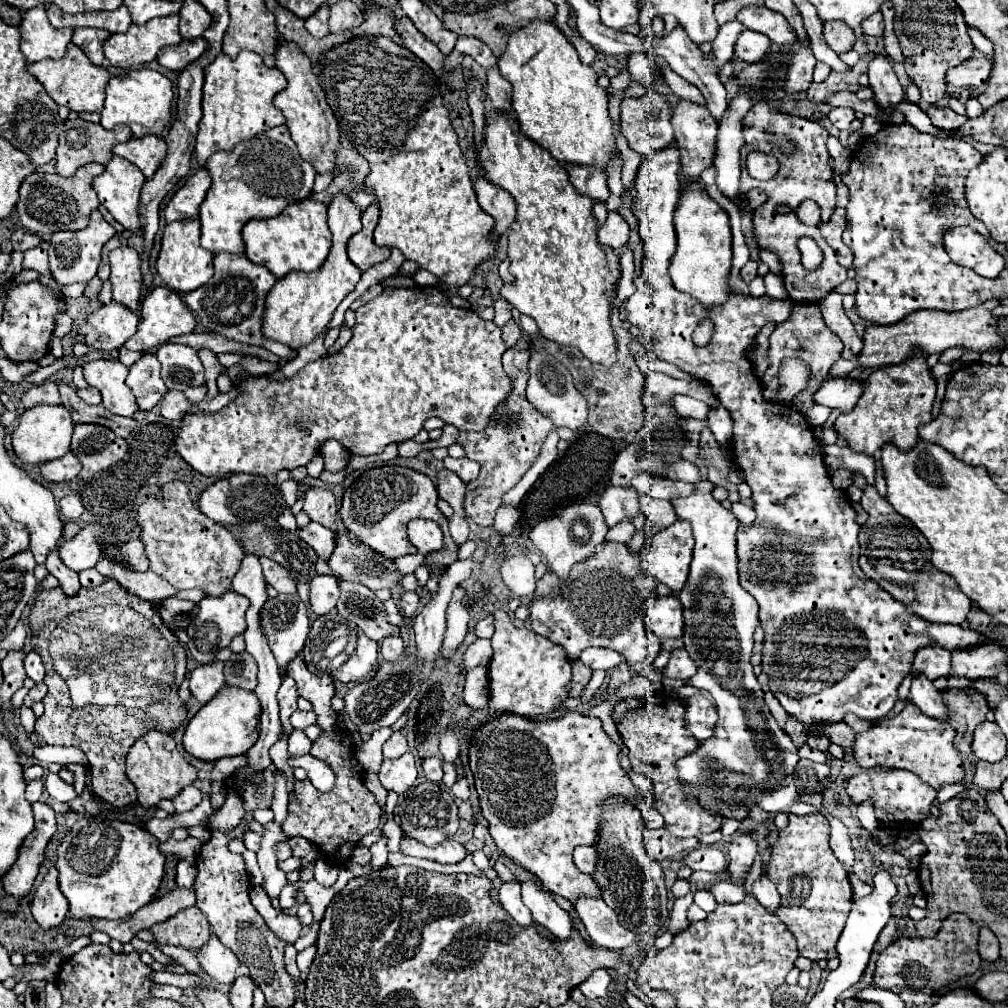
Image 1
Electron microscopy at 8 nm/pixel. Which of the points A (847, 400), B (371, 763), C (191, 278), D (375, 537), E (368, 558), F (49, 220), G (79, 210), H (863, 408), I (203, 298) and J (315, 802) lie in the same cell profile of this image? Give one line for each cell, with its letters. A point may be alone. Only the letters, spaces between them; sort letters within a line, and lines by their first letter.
A
B
C
D
E
F G
H
I
J

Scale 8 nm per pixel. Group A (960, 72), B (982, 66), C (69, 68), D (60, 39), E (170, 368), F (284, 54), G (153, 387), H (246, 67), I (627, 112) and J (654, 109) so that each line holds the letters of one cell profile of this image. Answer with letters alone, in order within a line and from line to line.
A B
C
D
E
F
G
H
I J

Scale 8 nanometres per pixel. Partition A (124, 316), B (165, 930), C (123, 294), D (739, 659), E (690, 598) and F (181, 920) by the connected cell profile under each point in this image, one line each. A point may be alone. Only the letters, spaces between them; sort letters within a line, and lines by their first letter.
A
B F
C
D E

